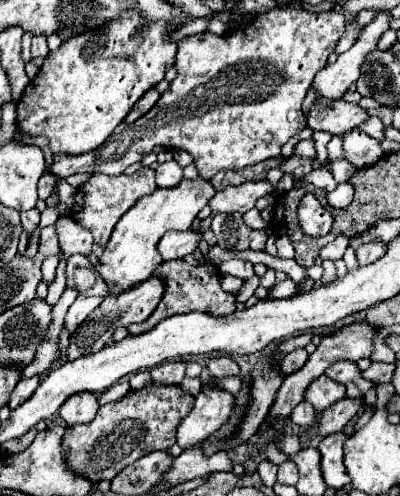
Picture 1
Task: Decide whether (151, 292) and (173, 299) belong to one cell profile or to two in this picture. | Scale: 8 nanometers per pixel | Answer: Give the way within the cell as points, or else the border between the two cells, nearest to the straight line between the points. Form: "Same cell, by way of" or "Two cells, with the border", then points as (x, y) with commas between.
Two cells, with the border (128, 328), (128, 325), (142, 323), (142, 321), (148, 319), (164, 296), (164, 278), (154, 275)

